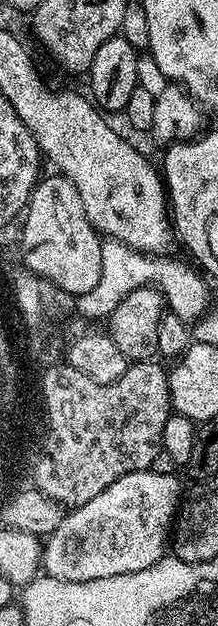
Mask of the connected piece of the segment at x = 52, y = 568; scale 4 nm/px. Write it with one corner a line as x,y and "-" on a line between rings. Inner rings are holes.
153,470
134,471
118,478
81,506
66,512
63,519
44,542
42,568
57,580
89,581
102,577
128,575
151,568
157,560
164,558
169,543
171,528
183,495
176,474
159,474

